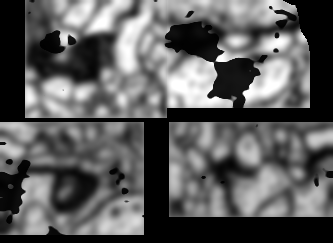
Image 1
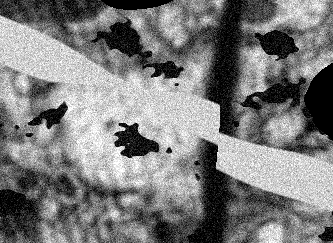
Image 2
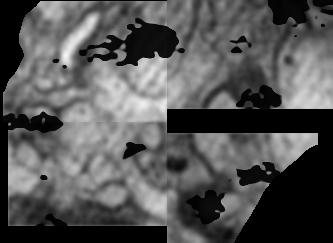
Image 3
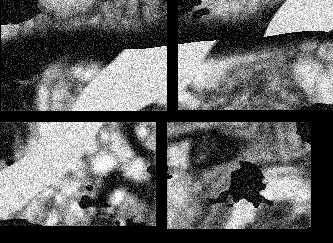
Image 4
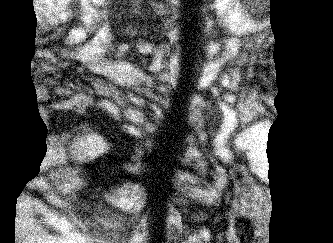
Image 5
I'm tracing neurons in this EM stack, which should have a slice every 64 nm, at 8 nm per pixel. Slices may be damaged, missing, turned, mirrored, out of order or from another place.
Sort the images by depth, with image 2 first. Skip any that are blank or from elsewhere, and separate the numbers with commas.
2, 5, 3, 1, 4

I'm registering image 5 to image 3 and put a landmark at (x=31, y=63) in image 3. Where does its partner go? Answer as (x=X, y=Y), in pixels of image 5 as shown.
(x=249, y=84)

